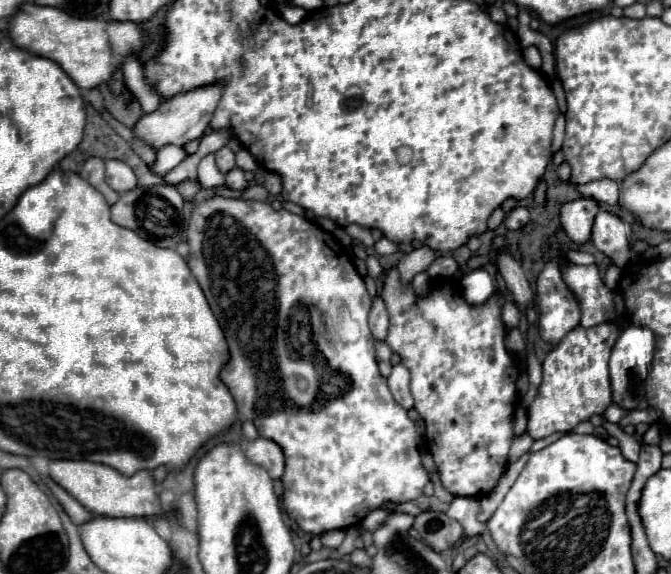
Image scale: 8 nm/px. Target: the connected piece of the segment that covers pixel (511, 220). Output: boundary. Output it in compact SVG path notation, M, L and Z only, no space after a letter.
M515 208L515 210L505 218L505 226L507 226L509 230L521 230L527 222L529 222L529 210L527 210L527 208Z

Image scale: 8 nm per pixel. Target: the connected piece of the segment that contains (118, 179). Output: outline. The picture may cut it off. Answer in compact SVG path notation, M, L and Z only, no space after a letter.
M107 160L105 166L107 166L107 184L115 192L123 194L123 192L129 192L129 190L133 190L137 186L137 176L125 162Z

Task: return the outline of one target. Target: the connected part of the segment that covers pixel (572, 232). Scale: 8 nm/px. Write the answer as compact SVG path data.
M579 198L579 200L567 202L561 206L561 212L559 212L561 226L573 242L583 244L591 238L591 226L597 212L599 212L599 204L591 198Z

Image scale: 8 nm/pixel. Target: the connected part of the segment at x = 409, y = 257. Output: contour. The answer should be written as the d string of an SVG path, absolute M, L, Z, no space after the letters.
M427 246L415 248L413 252L405 254L405 256L401 258L401 262L397 264L397 270L399 270L399 274L401 274L401 282L403 282L403 284L411 284L413 276L419 274L419 272L423 272L423 270L427 270L429 264L435 260L435 256L437 256L437 254L435 254L431 248L427 248Z

